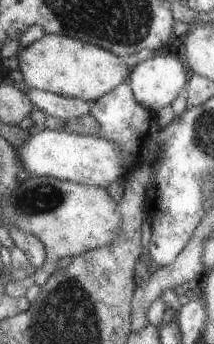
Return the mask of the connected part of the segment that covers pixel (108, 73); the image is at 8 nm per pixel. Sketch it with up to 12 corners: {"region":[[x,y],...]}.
{"region":[[43,33],[16,58],[28,87],[92,102],[126,58]]}

